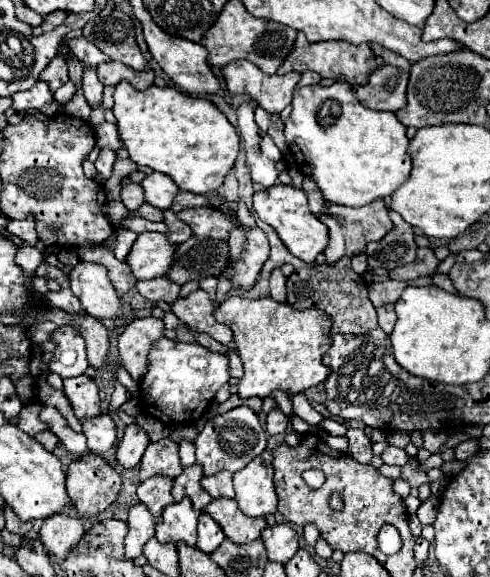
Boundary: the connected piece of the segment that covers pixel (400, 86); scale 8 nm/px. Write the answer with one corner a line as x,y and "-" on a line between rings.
393,66
377,68
365,86
355,86
359,100
371,110
395,112
407,104
407,82
409,74

